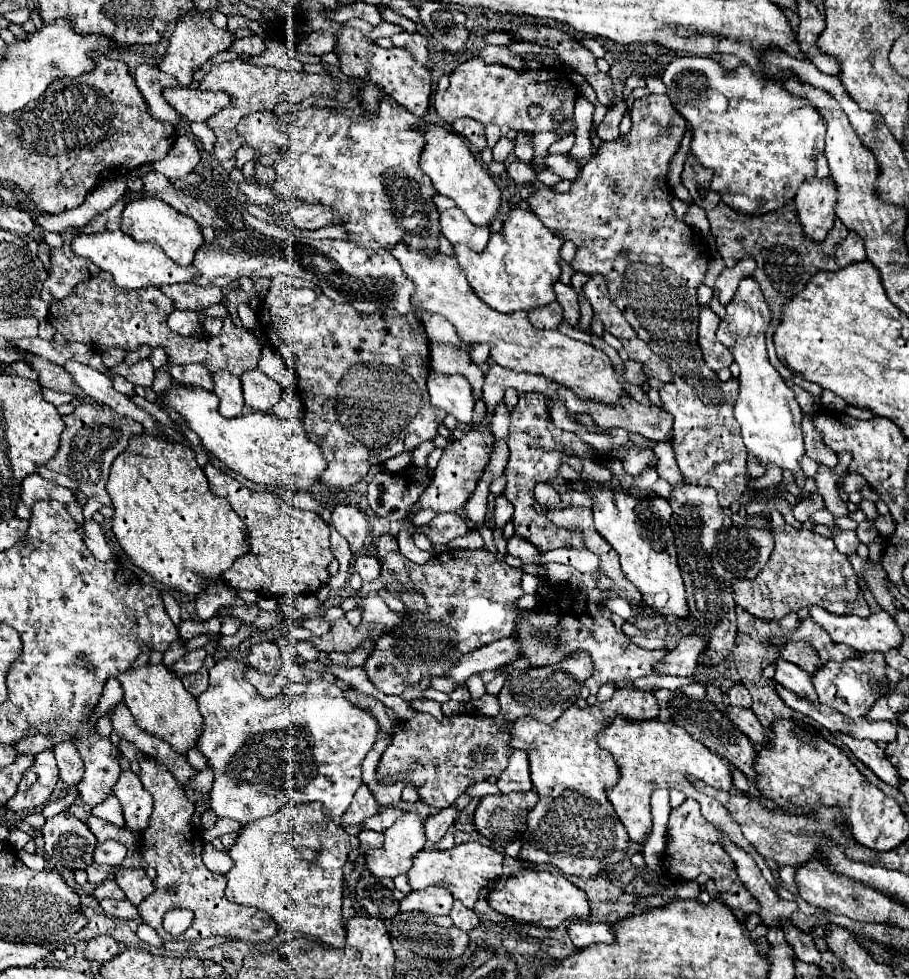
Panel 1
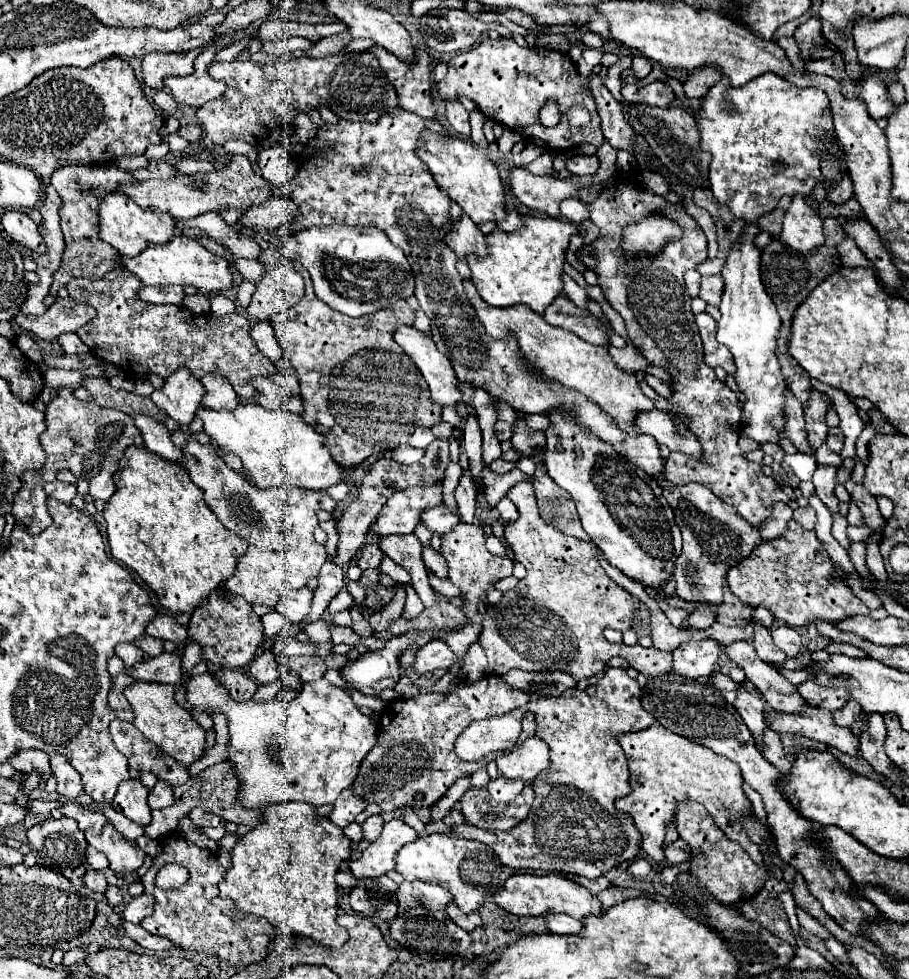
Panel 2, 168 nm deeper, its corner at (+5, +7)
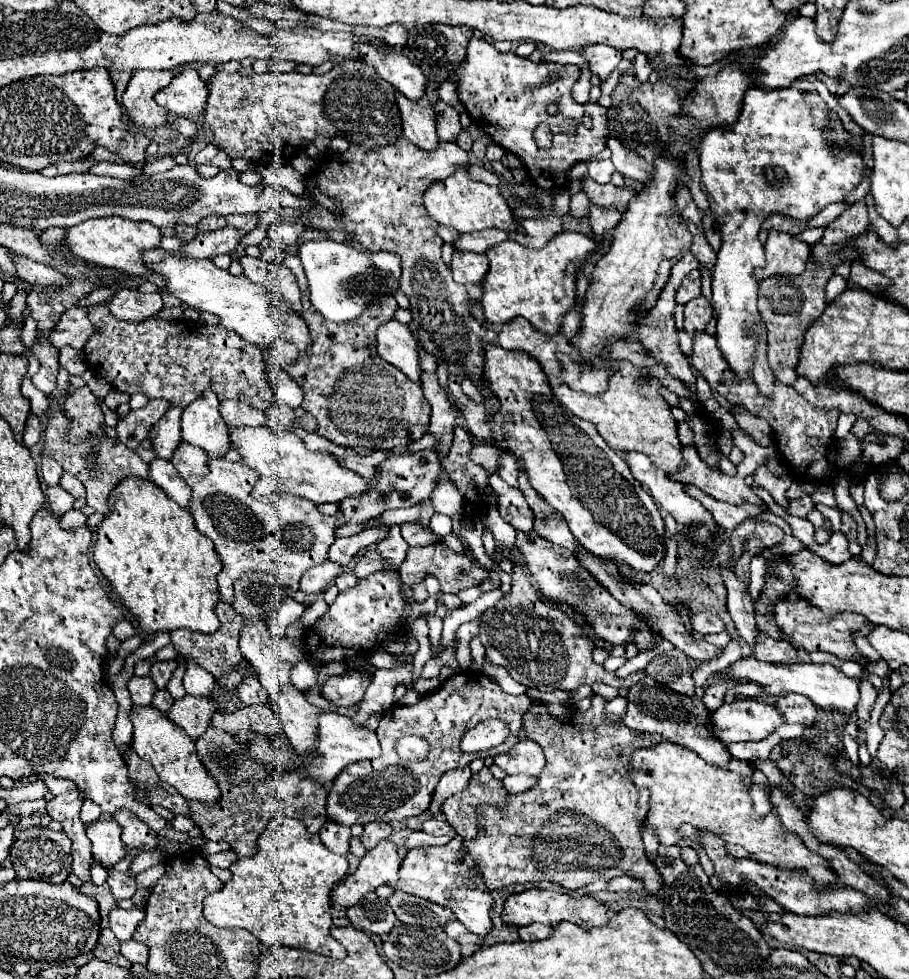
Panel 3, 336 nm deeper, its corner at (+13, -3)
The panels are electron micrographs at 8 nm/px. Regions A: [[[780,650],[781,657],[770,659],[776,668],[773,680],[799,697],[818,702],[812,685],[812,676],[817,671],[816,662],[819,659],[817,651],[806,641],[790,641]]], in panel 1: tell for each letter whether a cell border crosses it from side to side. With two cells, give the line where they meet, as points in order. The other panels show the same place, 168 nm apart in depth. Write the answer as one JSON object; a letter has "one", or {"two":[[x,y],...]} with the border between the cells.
{"A":{"two":[[781,657],[797,664],[811,676]]}}

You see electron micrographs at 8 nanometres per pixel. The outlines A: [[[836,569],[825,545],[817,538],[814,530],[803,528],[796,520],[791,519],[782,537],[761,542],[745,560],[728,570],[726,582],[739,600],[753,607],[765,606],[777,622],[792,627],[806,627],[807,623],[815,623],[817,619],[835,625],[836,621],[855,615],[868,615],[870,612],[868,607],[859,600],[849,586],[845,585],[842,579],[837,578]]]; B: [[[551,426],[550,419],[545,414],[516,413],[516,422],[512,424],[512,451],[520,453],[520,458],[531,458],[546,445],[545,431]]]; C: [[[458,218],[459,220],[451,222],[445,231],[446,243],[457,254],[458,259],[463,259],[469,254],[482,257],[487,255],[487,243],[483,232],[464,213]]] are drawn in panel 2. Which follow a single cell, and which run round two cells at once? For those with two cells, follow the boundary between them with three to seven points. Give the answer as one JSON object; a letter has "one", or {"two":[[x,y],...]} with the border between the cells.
{"A":"one","B":{"two":[[525,414],[524,420],[530,427],[545,430]]},"C":"one"}

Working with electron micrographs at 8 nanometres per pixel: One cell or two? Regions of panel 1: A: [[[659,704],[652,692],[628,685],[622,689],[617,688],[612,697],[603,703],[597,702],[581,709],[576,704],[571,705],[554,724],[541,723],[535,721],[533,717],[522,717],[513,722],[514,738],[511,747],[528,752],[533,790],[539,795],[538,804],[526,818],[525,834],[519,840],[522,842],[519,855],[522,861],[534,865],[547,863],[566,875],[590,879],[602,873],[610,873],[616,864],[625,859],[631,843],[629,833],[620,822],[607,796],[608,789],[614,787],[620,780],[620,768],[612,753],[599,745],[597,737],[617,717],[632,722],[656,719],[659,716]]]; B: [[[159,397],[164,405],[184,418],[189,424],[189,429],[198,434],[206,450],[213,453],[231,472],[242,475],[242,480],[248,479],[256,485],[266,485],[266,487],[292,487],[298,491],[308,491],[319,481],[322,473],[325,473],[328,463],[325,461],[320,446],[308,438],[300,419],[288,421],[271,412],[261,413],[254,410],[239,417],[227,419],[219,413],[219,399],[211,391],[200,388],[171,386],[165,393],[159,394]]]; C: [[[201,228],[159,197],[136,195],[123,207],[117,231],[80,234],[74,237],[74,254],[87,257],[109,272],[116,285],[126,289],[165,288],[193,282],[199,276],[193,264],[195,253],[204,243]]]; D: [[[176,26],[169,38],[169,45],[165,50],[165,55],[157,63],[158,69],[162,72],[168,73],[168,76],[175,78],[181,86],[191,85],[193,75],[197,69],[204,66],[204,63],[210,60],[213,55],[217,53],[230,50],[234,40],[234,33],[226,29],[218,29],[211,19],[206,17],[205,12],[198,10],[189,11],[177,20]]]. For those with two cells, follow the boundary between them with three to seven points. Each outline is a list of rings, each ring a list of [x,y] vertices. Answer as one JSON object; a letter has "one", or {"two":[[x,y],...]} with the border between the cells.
{"A":"one","B":"one","C":{"two":[[119,230],[121,229],[136,240],[157,244],[178,264],[192,264]]},"D":"one"}

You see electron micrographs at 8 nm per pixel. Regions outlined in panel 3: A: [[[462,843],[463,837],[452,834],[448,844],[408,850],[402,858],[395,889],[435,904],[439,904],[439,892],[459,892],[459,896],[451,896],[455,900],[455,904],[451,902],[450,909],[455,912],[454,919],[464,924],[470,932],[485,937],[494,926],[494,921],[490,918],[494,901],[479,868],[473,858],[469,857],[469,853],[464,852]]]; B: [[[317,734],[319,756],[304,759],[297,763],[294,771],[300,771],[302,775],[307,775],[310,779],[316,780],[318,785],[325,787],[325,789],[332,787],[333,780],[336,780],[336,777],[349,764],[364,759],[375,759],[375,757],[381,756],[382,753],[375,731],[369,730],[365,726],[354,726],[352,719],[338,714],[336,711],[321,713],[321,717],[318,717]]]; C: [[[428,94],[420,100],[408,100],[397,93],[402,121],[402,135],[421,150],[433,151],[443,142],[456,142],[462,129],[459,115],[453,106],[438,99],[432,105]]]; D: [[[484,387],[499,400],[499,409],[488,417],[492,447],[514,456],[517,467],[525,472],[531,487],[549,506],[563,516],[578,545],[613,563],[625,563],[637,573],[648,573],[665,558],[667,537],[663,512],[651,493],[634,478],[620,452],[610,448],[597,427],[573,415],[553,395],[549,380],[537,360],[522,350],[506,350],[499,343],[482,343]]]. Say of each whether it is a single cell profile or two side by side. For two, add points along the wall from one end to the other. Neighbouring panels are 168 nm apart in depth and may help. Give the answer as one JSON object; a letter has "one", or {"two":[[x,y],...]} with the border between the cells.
{"A":"one","B":"one","C":{"two":[[433,105],[436,133],[442,140]]},"D":"one"}

